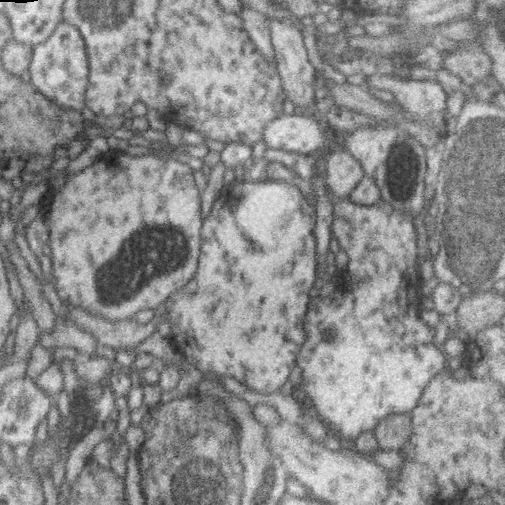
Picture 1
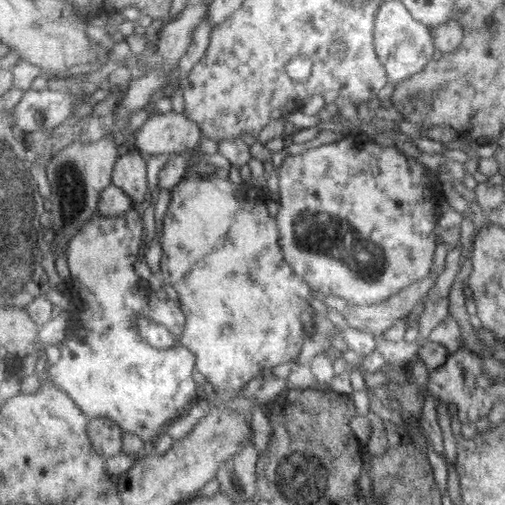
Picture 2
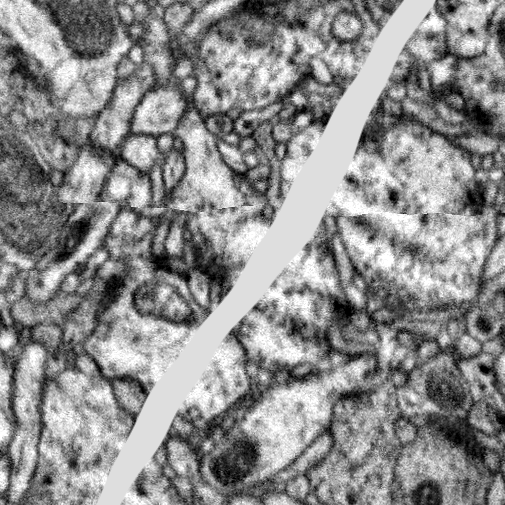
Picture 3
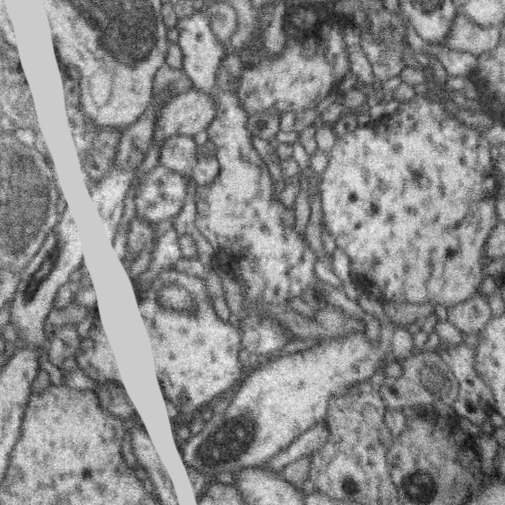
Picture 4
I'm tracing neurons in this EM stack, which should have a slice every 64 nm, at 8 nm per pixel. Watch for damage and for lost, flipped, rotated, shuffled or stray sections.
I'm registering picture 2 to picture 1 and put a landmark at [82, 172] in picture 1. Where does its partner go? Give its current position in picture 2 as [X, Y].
[391, 154]

